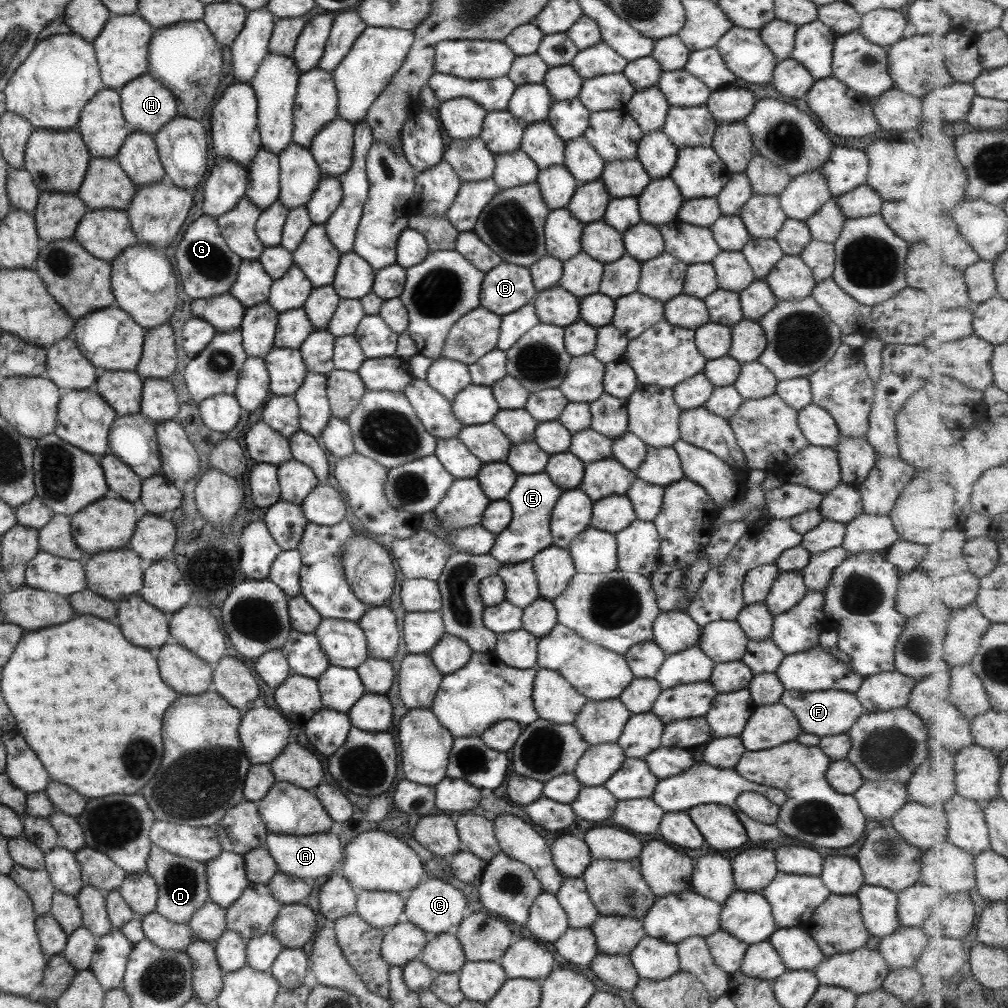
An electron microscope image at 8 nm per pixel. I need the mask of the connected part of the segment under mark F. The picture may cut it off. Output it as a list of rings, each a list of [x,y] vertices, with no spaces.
[[[787,689],[781,693],[779,703],[783,704],[788,710],[791,710],[791,713],[799,723],[802,737],[812,738],[813,740],[827,735],[846,733],[855,724],[855,720],[861,714],[864,714],[864,709],[854,694],[837,689],[806,693]]]

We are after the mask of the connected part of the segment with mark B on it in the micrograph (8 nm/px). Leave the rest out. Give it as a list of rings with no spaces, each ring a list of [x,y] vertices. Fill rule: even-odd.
[[[501,261],[484,273],[480,306],[501,317],[532,302],[536,293],[528,267]]]

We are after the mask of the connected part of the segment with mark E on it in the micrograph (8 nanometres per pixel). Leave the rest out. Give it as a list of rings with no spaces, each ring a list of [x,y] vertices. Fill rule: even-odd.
[[[545,471],[518,475],[506,497],[511,506],[511,520],[505,529],[495,535],[495,542],[488,554],[502,565],[513,565],[531,561],[537,552],[551,545],[550,514],[561,494],[562,491],[551,482]]]

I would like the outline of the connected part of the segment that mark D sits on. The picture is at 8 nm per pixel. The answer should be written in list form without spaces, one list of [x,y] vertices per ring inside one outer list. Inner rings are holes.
[[[151,843],[147,855],[145,872],[155,881],[157,899],[155,913],[167,921],[183,924],[208,901],[206,870],[204,863],[169,854],[163,848]]]

